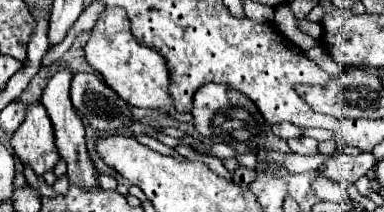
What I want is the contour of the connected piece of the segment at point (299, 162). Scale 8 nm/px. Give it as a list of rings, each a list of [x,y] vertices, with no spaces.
[[[294,152],[284,154],[284,162],[282,162],[282,166],[288,172],[306,172],[306,170],[314,170],[314,168],[318,168],[322,164],[326,164],[326,158],[322,154],[300,156],[300,154],[294,154]]]

